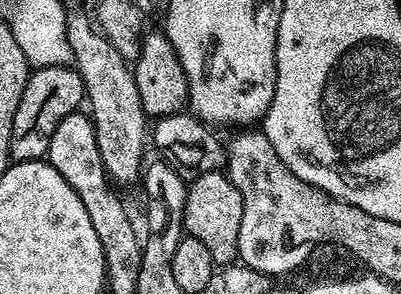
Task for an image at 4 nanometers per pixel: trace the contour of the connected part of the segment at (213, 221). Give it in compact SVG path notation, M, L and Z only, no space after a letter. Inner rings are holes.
M225 172L200 173L189 182L182 227L189 236L200 239L208 247L215 266L225 267L238 261L240 219L244 219L242 196Z

